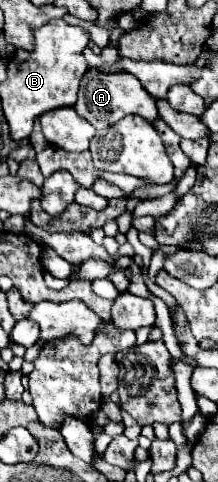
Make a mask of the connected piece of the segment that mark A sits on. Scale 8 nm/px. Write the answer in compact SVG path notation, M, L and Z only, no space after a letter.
M114 71L114 73L88 73L84 75L80 83L80 99L76 101L76 113L82 115L86 121L90 121L96 129L102 129L106 125L118 123L124 115L140 115L148 123L152 123L158 117L158 107L156 99L144 91L142 83L124 71Z

